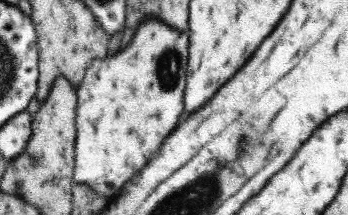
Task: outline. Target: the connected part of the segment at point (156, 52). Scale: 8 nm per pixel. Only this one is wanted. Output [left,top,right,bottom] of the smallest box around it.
[73,18,188,198]

